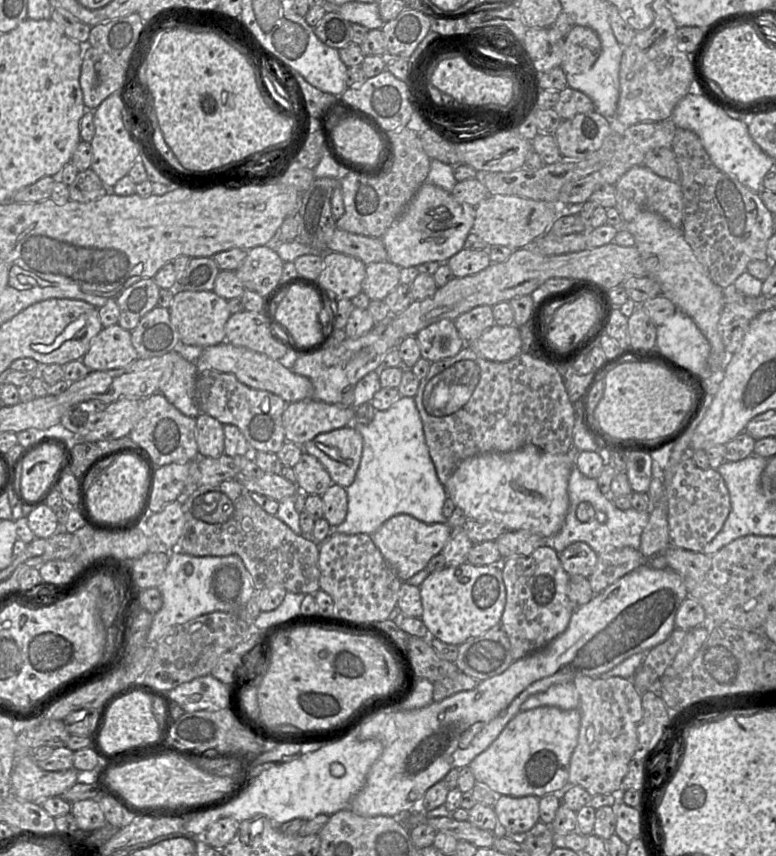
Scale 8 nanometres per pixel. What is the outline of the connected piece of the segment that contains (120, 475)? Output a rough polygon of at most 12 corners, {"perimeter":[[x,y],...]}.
{"perimeter":[[122,452],[87,489],[92,515],[126,522],[141,510],[148,467]]}

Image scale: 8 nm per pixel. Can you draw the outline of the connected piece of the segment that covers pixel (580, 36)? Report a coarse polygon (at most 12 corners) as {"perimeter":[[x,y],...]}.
{"perimeter":[[574,25],[564,37],[565,74],[588,71],[601,42],[594,30]]}

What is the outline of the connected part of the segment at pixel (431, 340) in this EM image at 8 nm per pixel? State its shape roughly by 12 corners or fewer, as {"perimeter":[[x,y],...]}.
{"perimeter":[[452,320],[422,329],[416,339],[431,363],[456,356],[467,344]]}

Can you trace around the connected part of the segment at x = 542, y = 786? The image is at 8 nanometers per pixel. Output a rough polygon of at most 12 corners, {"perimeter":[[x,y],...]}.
{"perimeter":[[520,711],[469,768],[510,797],[567,787],[580,711]]}

